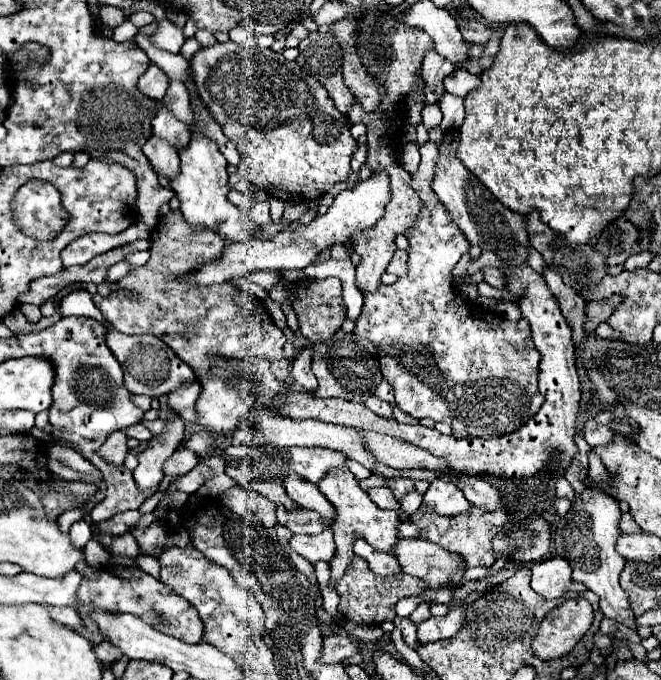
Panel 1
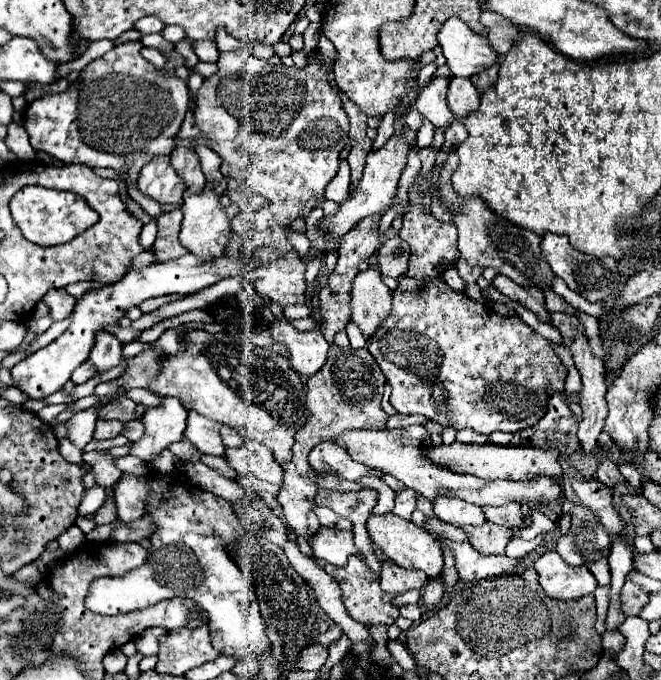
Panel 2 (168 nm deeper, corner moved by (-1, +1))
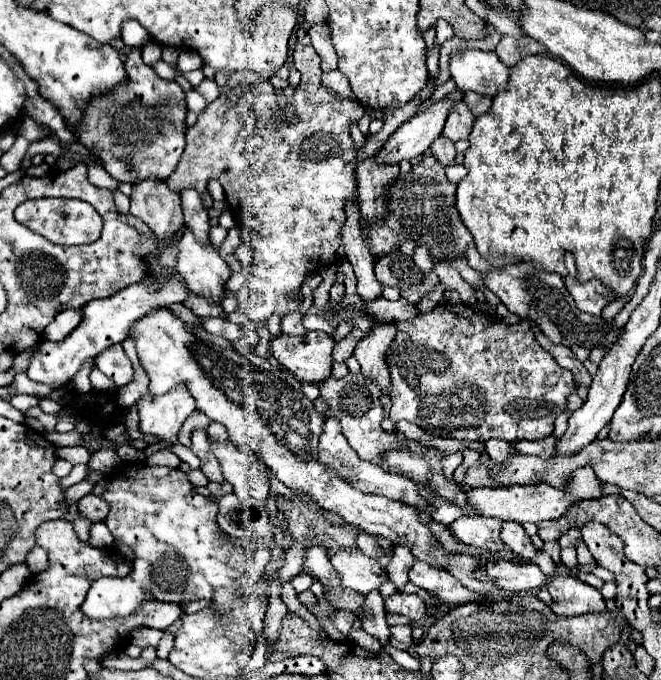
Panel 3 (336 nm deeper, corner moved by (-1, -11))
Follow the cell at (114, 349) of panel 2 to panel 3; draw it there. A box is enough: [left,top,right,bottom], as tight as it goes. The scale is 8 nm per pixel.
[95,344,133,388]

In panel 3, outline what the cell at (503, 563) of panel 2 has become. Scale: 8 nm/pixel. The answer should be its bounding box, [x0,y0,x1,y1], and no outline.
[487,562,547,592]

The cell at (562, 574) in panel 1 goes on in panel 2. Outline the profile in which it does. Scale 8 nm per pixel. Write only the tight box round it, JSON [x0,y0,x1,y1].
[535,552,597,600]

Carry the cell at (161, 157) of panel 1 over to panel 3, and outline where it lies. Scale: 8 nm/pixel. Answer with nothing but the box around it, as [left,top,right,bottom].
[131,180,183,240]

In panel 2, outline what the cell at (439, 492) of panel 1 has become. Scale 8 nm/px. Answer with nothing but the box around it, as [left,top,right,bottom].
[433,496,485,526]

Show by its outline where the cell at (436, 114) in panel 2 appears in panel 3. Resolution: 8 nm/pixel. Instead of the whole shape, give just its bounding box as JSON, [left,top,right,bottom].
[431,136,457,166]

